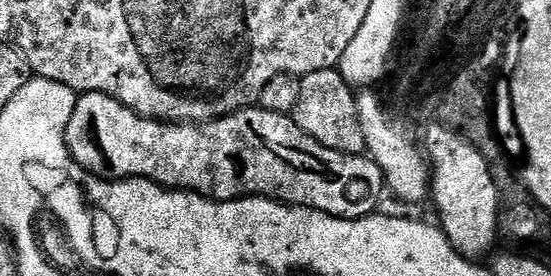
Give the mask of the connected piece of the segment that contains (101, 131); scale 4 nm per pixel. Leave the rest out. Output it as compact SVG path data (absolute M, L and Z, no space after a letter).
M88 91L78 95L76 105L70 114L70 120L66 126L66 147L70 150L70 156L81 165L83 171L90 175L96 175L99 179L121 181L123 179L151 179L153 183L159 183L162 187L168 187L175 191L193 191L196 195L202 195L206 199L244 199L251 195L260 195L263 199L276 199L280 203L288 203L295 207L310 207L314 211L323 211L332 217L341 219L362 219L366 215L375 214L379 210L378 198L384 195L384 180L382 171L374 163L374 160L366 155L345 155L336 149L328 149L320 145L300 125L296 125L290 115L281 115L265 111L260 106L246 107L242 111L234 111L222 119L211 119L209 123L164 123L157 119L146 119L136 114L132 109L125 107L120 101L108 97L104 93Z

